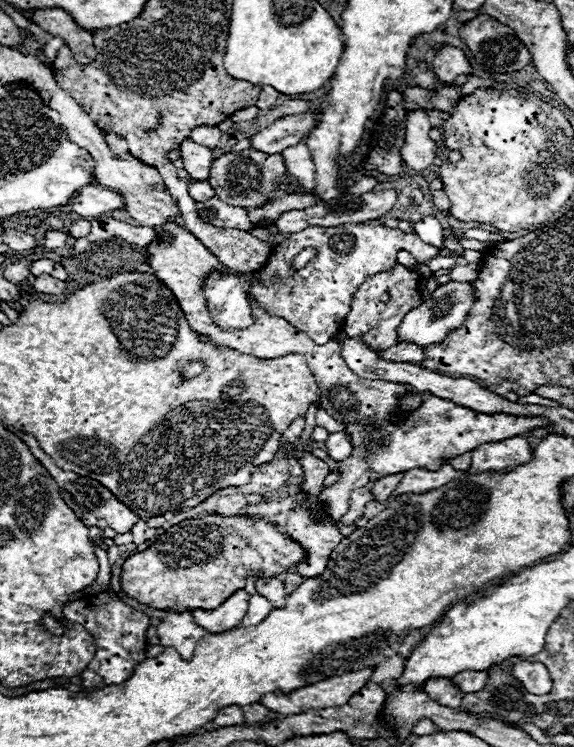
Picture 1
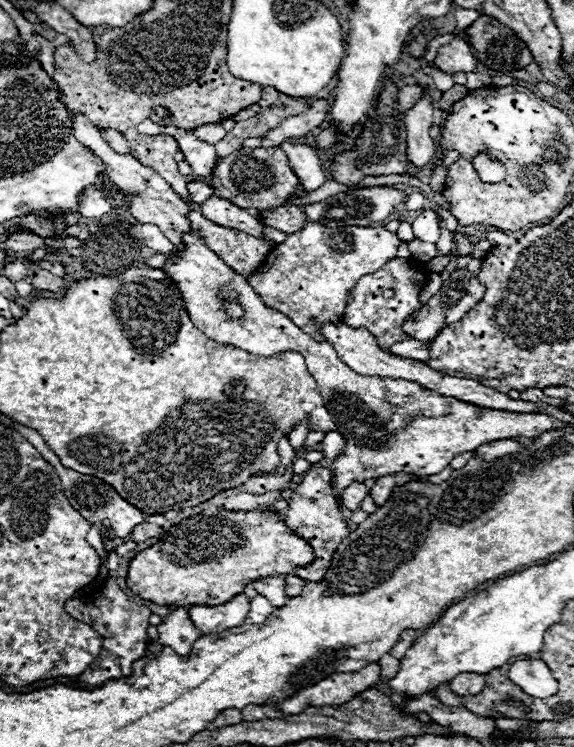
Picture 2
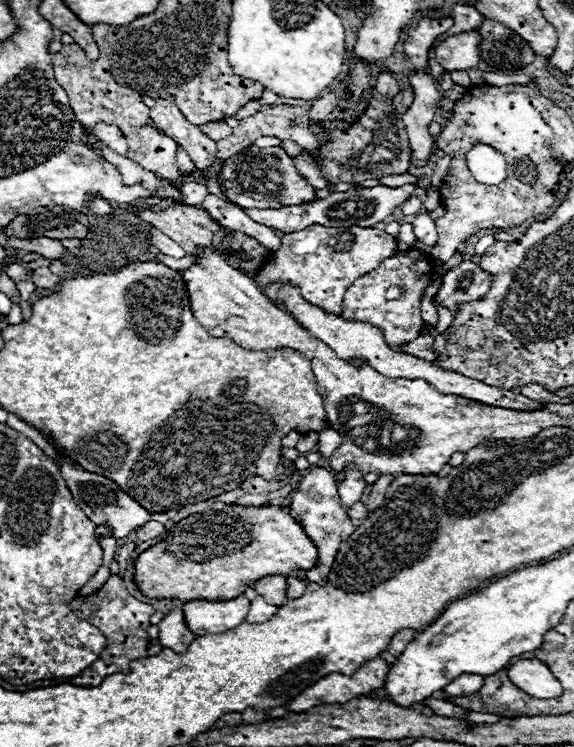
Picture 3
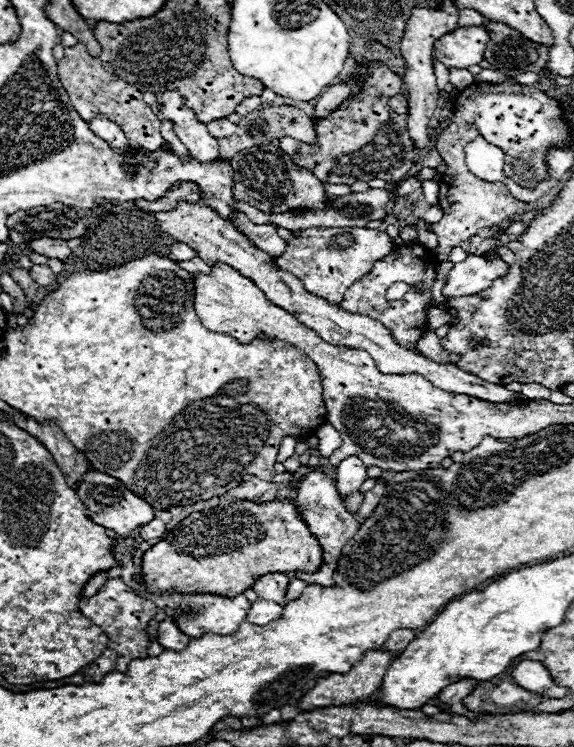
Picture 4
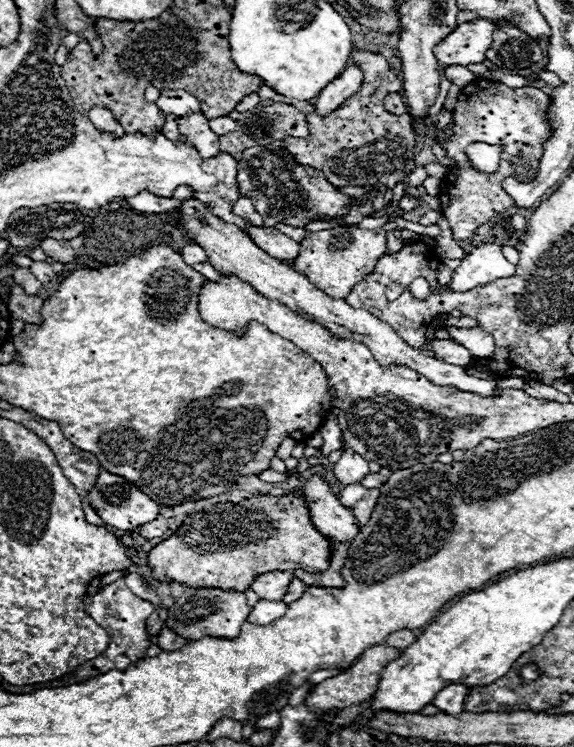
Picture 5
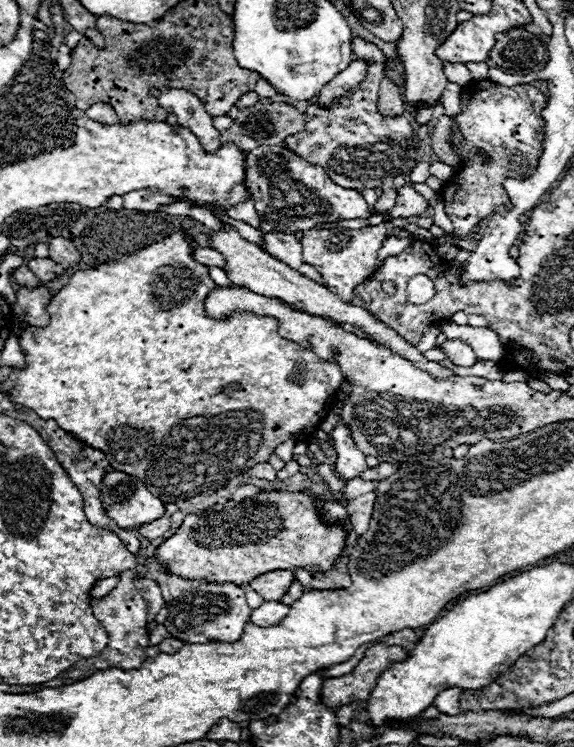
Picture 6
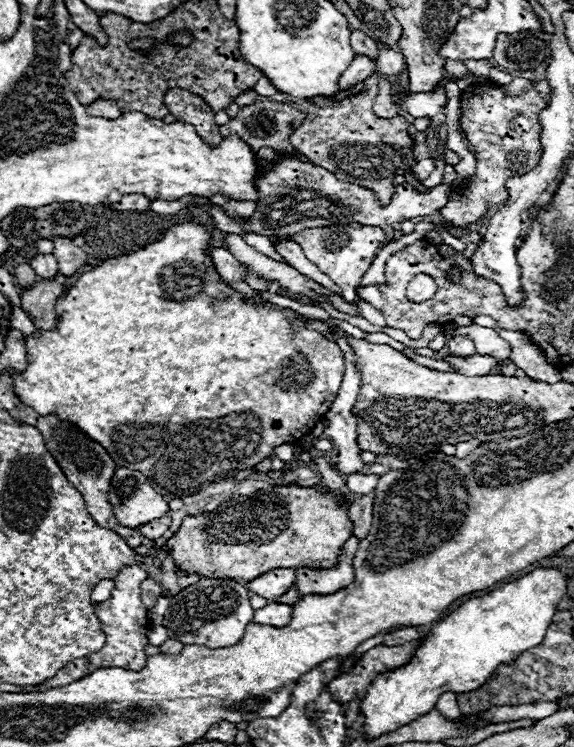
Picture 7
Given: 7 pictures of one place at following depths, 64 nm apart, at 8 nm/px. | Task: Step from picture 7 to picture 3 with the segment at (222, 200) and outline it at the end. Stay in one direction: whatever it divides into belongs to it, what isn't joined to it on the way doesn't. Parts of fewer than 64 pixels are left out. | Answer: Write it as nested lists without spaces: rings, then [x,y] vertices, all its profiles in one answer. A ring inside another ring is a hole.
[[[404,184],[398,188],[388,188],[388,186],[374,186],[374,188],[362,188],[362,190],[350,190],[350,192],[334,192],[324,200],[316,200],[312,204],[300,204],[300,206],[284,206],[280,210],[258,210],[258,208],[244,208],[244,212],[250,218],[256,218],[256,222],[264,222],[264,226],[272,226],[274,230],[280,232],[300,232],[312,224],[320,226],[332,226],[332,228],[342,228],[342,226],[364,226],[372,228],[376,222],[382,222],[386,216],[392,214],[392,208],[400,206],[406,202],[412,192],[414,184]]]

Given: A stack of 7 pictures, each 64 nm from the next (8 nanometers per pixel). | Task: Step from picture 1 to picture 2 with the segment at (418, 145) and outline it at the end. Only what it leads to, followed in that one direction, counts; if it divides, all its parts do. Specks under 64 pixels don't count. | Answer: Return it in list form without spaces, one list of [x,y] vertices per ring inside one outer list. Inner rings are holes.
[[[422,88],[422,98],[410,110],[404,112],[404,124],[408,132],[408,160],[418,168],[428,166],[436,154],[436,142],[428,134],[432,126],[434,106],[436,102],[432,100],[430,92]]]

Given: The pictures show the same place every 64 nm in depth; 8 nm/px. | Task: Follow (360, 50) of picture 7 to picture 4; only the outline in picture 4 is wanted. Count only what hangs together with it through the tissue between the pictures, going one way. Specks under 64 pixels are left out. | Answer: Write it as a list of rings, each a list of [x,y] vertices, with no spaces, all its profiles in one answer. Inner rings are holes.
[[[358,62],[356,66],[362,68],[364,74],[364,84],[360,92],[352,98],[348,98],[336,112],[332,112],[328,118],[312,118],[312,126],[316,130],[316,142],[314,144],[304,144],[296,142],[294,138],[280,138],[280,148],[290,154],[290,158],[308,170],[312,170],[320,180],[330,182],[330,184],[354,184],[356,180],[368,182],[374,178],[382,178],[386,182],[400,182],[410,168],[414,166],[412,158],[416,156],[414,142],[408,134],[408,124],[406,124],[406,114],[394,114],[388,108],[388,98],[394,94],[404,92],[402,90],[402,80],[396,76],[384,62]]]

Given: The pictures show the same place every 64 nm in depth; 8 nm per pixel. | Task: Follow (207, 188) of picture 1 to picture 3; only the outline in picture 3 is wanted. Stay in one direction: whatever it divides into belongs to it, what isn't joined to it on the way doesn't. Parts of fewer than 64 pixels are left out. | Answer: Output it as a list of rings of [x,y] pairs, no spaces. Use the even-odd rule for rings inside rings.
[[[184,182],[180,186],[180,194],[184,198],[186,204],[194,204],[194,206],[200,206],[204,202],[204,198],[208,196],[208,190],[204,184],[198,184],[198,182]]]

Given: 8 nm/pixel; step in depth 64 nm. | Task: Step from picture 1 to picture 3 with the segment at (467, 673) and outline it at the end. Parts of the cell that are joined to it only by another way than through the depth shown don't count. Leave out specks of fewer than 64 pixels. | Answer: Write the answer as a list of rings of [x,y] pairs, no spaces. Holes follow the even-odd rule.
[[[464,674],[456,678],[452,684],[448,684],[442,690],[442,694],[444,694],[444,700],[454,698],[454,696],[470,696],[472,692],[478,692],[482,684],[484,684],[484,678],[478,678],[476,674]]]

